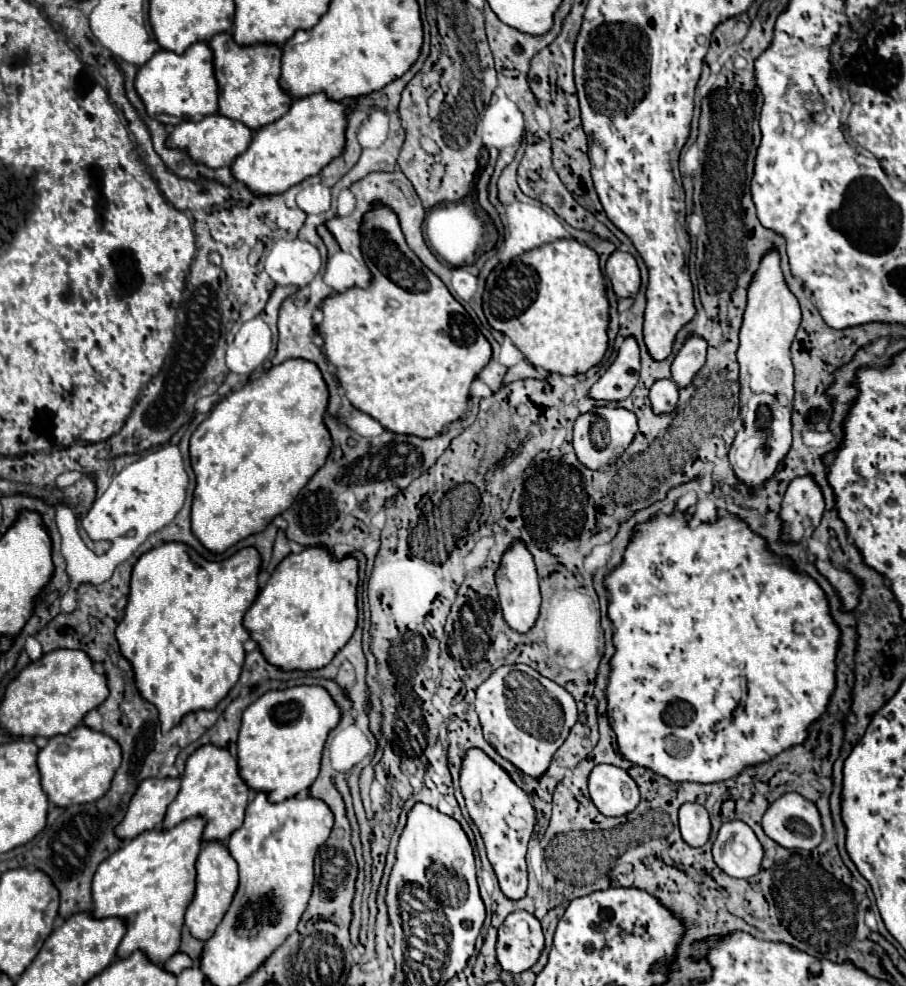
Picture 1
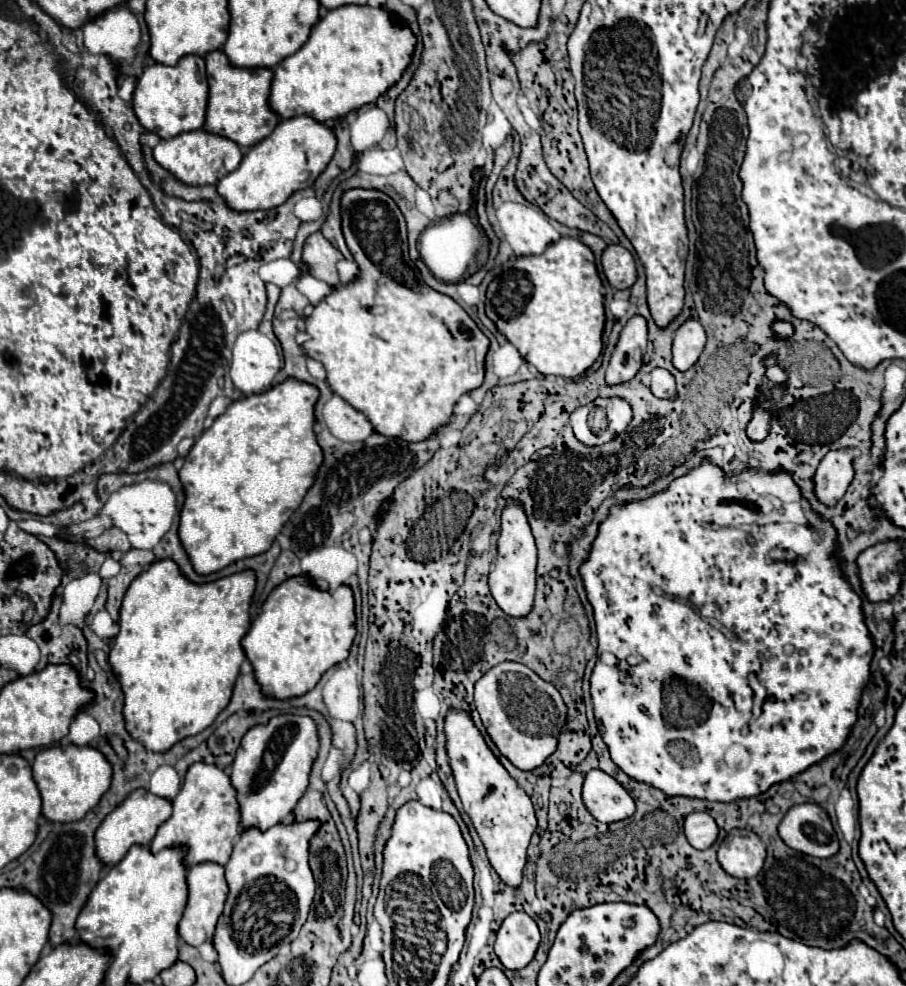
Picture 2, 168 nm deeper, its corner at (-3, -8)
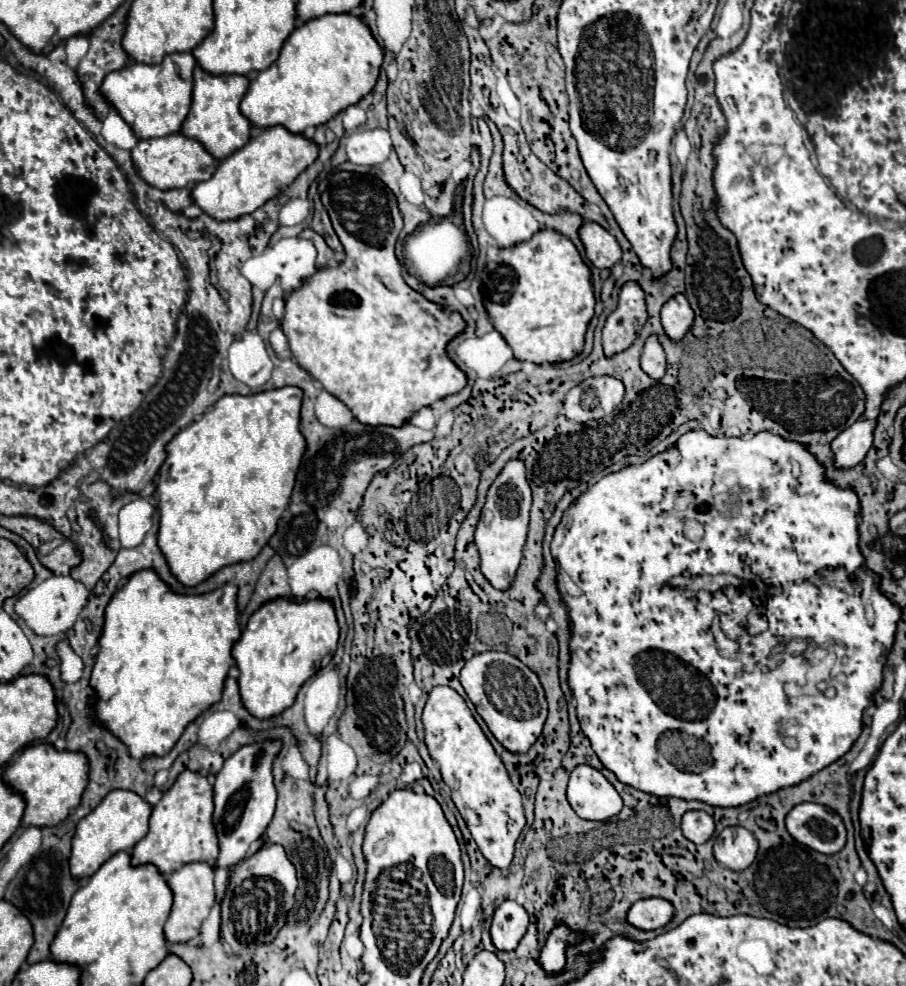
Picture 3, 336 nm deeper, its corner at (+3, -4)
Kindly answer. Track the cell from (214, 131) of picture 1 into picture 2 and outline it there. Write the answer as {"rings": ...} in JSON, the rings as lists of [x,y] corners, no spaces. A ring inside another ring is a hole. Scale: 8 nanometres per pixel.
{"rings":[[[204,129],[186,131],[186,133],[180,133],[180,135],[168,139],[168,141],[162,139],[154,147],[154,159],[164,169],[174,173],[180,181],[184,181],[188,185],[216,185],[224,175],[228,175],[230,171],[234,171],[240,165],[242,157],[244,155],[242,155],[238,143],[234,143],[228,137],[208,133]]]}

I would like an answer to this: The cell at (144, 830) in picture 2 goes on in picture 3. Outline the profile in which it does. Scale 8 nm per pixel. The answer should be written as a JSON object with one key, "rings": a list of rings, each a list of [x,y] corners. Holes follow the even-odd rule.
{"rings":[[[116,789],[108,793],[104,801],[100,801],[100,805],[92,809],[92,813],[82,817],[80,823],[76,825],[76,833],[72,837],[72,853],[68,861],[72,877],[86,879],[92,873],[96,873],[96,869],[114,853],[118,851],[130,853],[132,847],[148,833],[150,811],[152,811],[150,805],[142,797],[136,797],[136,793],[132,791]]]}

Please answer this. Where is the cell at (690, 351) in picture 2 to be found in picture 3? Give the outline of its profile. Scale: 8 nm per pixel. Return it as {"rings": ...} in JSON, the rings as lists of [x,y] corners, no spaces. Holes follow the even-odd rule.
{"rings":[[[682,293],[670,297],[662,305],[660,315],[662,315],[662,325],[670,337],[684,337],[684,333],[692,327],[694,321],[694,313]]]}

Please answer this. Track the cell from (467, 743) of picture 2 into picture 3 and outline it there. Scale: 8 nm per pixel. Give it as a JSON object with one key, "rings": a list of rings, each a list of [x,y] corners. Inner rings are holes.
{"rings":[[[432,687],[422,711],[422,723],[430,757],[438,763],[444,783],[452,789],[452,801],[464,817],[478,849],[492,865],[506,869],[512,863],[514,843],[524,829],[526,819],[522,797],[512,785],[504,763],[480,729],[466,701],[452,687]]]}

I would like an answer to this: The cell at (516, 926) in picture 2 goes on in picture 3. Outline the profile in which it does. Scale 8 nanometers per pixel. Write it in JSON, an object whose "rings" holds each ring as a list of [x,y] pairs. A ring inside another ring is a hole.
{"rings":[[[504,901],[496,911],[492,919],[492,943],[496,949],[502,951],[512,951],[524,937],[528,927],[528,913],[522,905],[516,901]]]}

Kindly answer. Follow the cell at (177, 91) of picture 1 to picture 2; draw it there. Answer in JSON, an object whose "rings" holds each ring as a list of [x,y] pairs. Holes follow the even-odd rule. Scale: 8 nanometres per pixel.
{"rings":[[[186,55],[178,65],[152,63],[138,77],[132,107],[142,123],[152,133],[158,133],[162,139],[170,139],[184,131],[196,131],[204,127],[206,107],[208,107],[208,79],[206,65],[200,55]]]}

